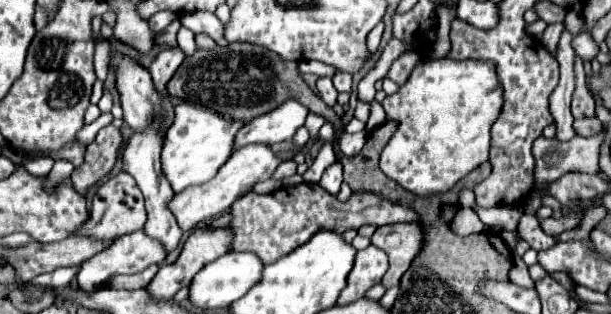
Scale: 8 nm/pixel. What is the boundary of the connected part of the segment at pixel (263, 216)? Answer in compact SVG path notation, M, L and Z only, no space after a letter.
M300 183L296 187L280 187L268 195L258 195L254 191L246 193L232 205L232 221L228 223L232 233L230 251L258 253L264 265L278 261L280 257L292 253L320 229L332 229L342 235L348 229L358 229L366 223L386 225L398 221L414 221L414 211L402 205L390 205L380 197L368 193L354 193L346 203L326 193L318 183Z

